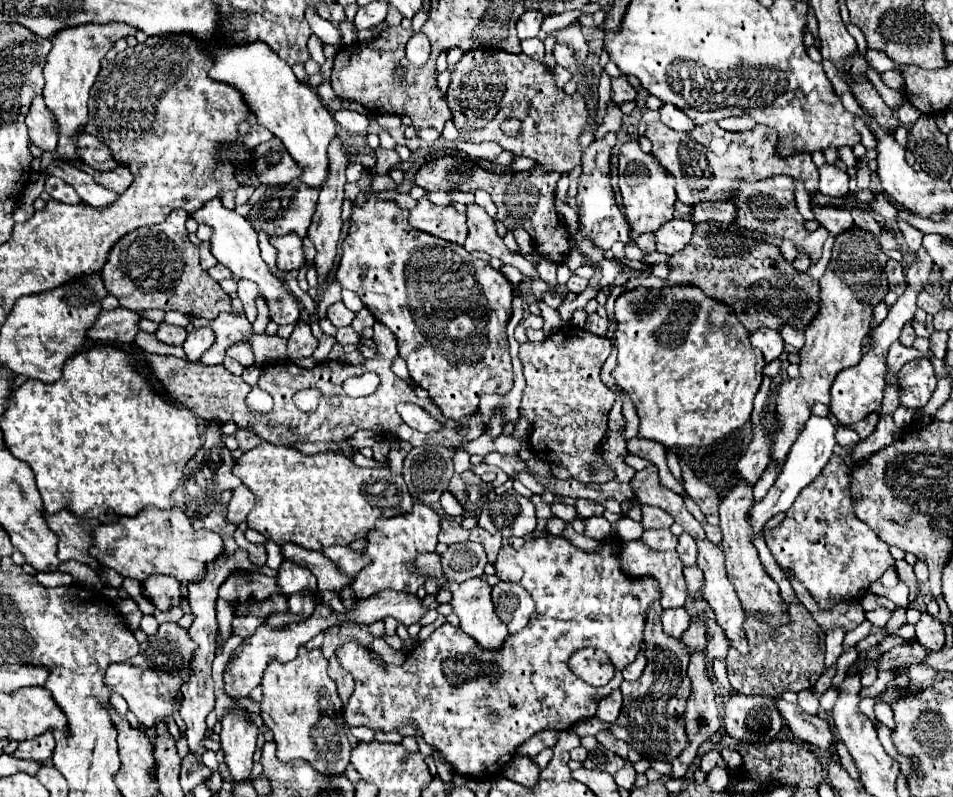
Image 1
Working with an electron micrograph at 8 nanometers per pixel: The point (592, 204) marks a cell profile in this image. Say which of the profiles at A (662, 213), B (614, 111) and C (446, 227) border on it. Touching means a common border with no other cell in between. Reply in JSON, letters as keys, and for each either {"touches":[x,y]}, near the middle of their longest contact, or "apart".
{"A":{"touches":[627,221]},"B":{"touches":[605,135]},"C":"apart"}

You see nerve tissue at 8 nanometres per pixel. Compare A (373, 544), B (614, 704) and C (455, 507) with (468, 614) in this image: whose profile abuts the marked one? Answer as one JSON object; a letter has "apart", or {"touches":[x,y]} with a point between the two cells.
{"A":"apart","B":"apart","C":"apart"}

